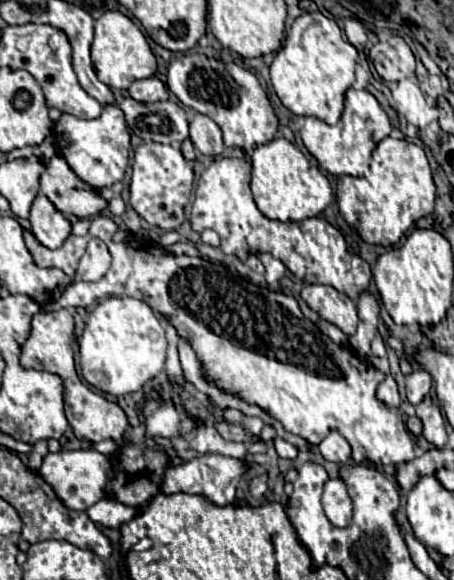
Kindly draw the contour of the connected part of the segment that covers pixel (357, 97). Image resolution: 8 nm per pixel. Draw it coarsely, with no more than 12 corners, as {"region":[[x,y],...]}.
{"region":[[349,88],[341,120],[305,118],[301,138],[327,172],[365,176],[391,120]]}

